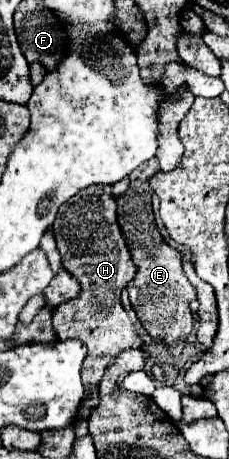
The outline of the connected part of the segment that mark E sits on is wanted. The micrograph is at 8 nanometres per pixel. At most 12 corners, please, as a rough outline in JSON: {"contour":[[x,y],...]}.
{"contour":[[128,187],[118,223],[132,237],[130,303],[178,357],[196,291],[154,223],[152,195]]}

